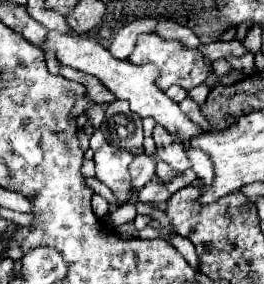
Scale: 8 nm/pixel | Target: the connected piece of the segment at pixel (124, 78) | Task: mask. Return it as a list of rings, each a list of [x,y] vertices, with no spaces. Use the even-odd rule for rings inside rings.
[[[49,32],[49,38],[47,42],[43,44],[43,50],[57,50],[57,60],[65,66],[71,66],[75,70],[81,70],[85,74],[91,74],[91,76],[97,76],[105,88],[109,92],[115,94],[117,100],[127,100],[131,104],[131,110],[135,114],[139,114],[141,118],[155,118],[157,124],[161,124],[173,138],[179,138],[181,144],[185,146],[185,152],[187,152],[187,158],[191,162],[191,168],[195,170],[195,174],[203,180],[205,186],[211,186],[213,182],[213,166],[211,166],[211,158],[207,158],[207,154],[203,154],[203,150],[197,150],[197,148],[191,148],[189,146],[189,140],[199,136],[199,134],[205,134],[203,128],[199,128],[195,122],[191,122],[179,108],[179,104],[175,104],[171,98],[165,96],[165,92],[161,88],[155,86],[155,78],[159,78],[159,70],[155,70],[155,66],[151,64],[145,64],[145,66],[135,66],[131,64],[129,60],[117,60],[109,54],[107,48],[103,48],[99,42],[87,38],[87,36],[75,36],[75,34],[61,34],[61,32]]]

